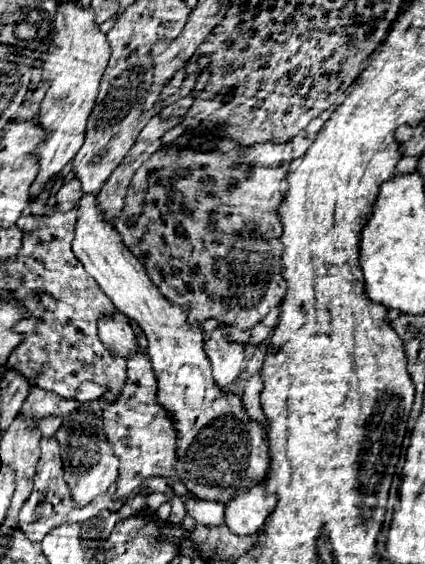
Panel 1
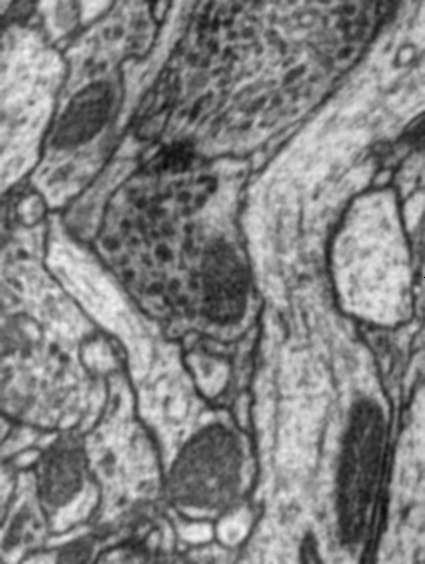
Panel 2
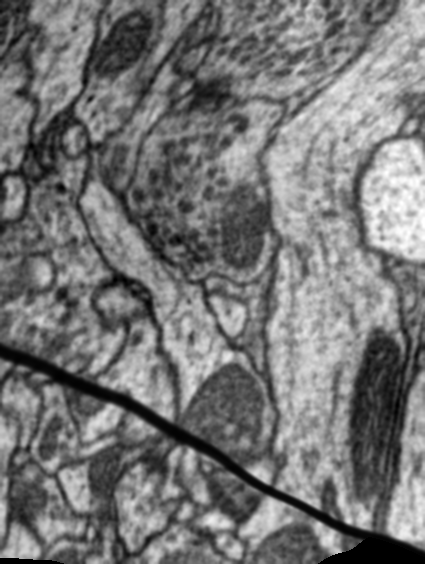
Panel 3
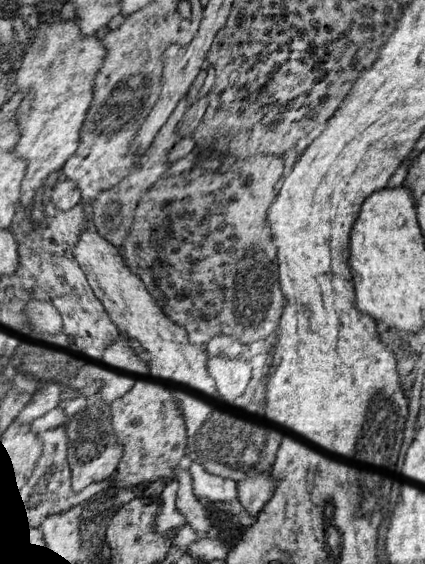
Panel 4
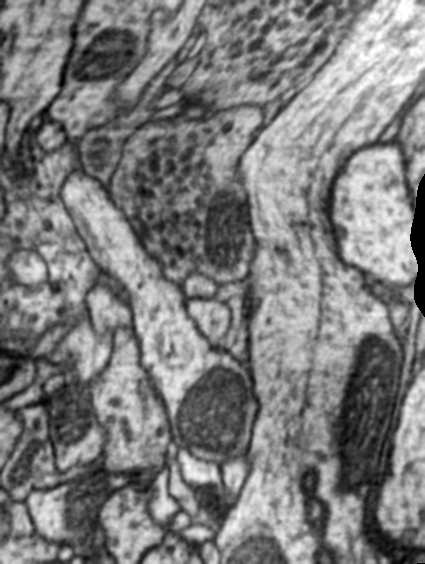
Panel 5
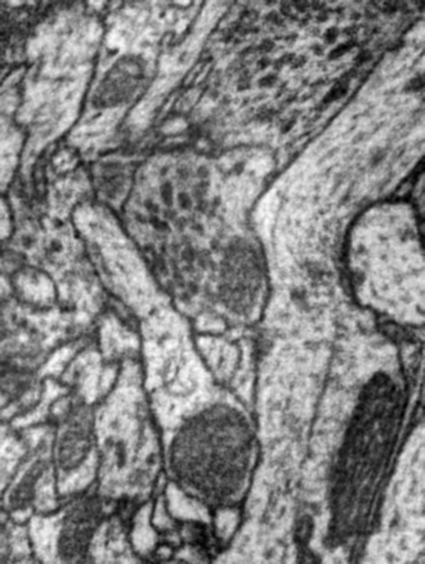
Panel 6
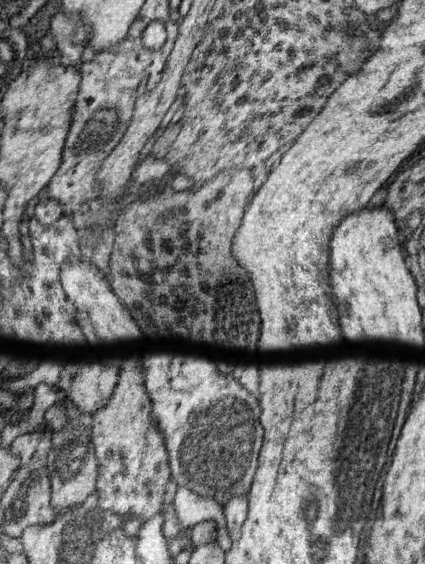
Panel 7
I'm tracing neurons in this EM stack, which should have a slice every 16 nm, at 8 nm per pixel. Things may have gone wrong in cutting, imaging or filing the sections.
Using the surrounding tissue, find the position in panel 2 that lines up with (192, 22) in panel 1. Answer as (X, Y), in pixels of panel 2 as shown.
(160, 38)

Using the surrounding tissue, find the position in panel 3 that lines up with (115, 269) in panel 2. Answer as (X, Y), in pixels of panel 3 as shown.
(141, 222)

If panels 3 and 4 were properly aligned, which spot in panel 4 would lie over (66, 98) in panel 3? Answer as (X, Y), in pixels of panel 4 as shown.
(59, 156)

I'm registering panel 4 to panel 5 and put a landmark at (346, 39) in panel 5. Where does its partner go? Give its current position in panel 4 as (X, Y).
(347, 95)

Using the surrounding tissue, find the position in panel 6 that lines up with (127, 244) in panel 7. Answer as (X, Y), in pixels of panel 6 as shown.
(144, 192)

